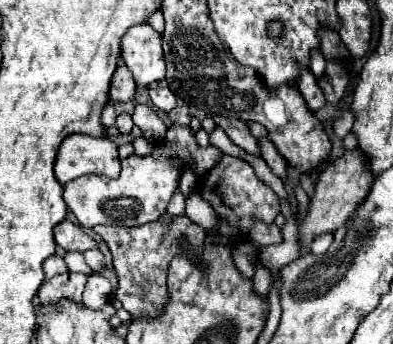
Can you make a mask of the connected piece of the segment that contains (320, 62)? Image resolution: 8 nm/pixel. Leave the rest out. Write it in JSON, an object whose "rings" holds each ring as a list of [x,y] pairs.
{"rings":[[[313,49],[309,57],[311,57],[311,73],[313,73],[315,77],[323,75],[323,67],[325,67],[325,57],[321,55],[321,51],[319,51],[319,49],[317,49],[317,51]]]}

